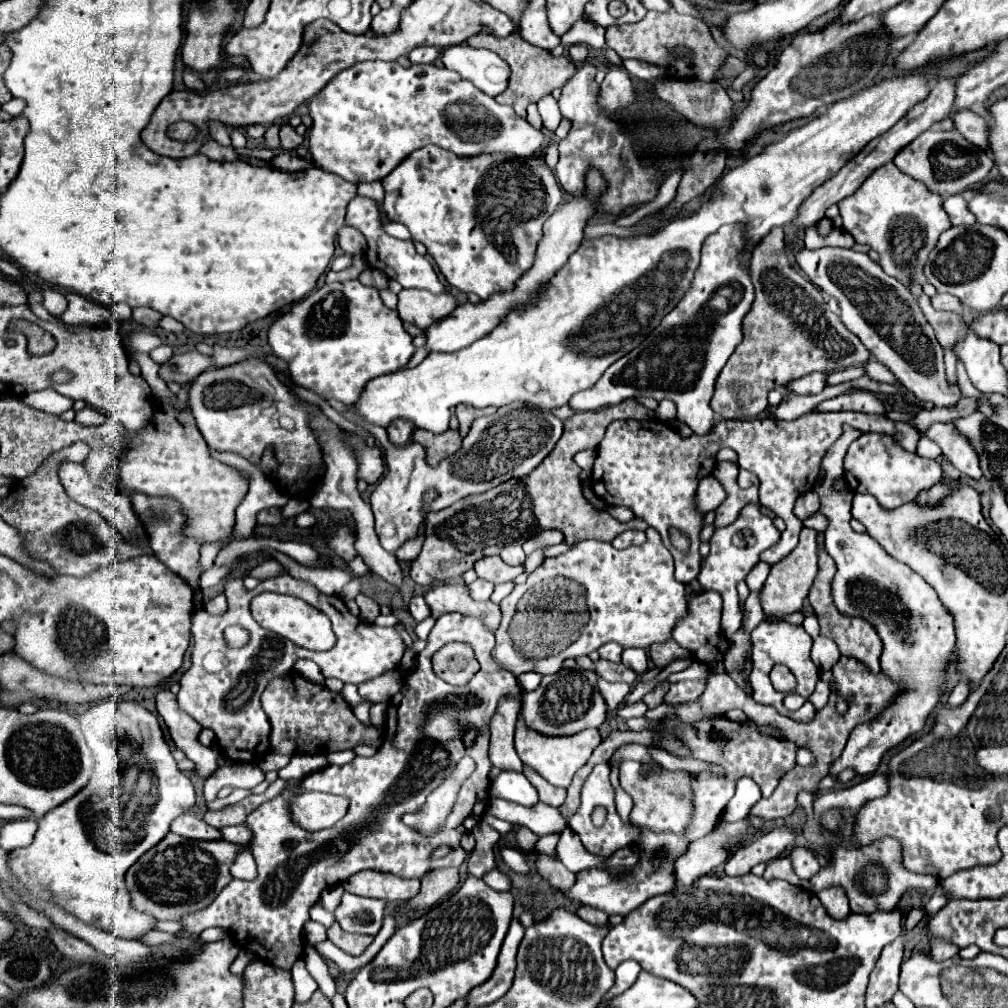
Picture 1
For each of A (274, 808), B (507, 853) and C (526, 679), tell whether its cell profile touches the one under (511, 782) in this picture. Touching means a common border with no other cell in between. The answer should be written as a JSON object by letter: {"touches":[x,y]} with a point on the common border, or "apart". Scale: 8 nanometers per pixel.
{"A":{"touches":[489,788]},"B":"apart","C":"apart"}

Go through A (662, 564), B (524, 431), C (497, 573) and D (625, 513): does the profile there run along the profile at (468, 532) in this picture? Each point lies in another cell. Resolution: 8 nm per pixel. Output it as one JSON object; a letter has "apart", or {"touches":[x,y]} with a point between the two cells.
{"A":{"touches":[593,539]},"B":{"touches":[508,479]},"C":{"touches":[483,556]},"D":{"touches":[618,519]}}

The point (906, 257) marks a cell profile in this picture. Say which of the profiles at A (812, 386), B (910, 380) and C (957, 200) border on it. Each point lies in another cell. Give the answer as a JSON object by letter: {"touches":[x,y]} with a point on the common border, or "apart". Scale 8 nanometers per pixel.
{"A":"apart","B":{"touches":[891,275]},"C":{"touches":[946,212]}}

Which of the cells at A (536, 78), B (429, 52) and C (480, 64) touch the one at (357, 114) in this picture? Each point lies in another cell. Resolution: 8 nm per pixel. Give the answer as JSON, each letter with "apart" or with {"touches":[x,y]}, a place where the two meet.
{"A":{"touches":[511,107]},"B":{"touches":[422,62]},"C":{"touches":[469,81]}}

